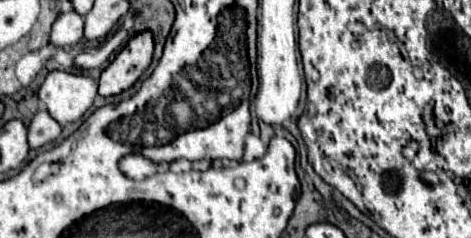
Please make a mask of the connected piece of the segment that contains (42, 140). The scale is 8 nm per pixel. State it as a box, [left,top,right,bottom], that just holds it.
[27,111,61,149]

